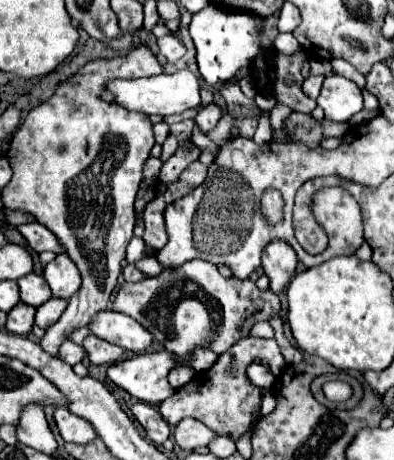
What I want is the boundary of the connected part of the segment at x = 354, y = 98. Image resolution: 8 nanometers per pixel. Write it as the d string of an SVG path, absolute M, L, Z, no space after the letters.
M325 77L321 93L317 97L317 105L325 111L325 117L329 121L349 121L355 113L363 109L361 89L345 77Z

